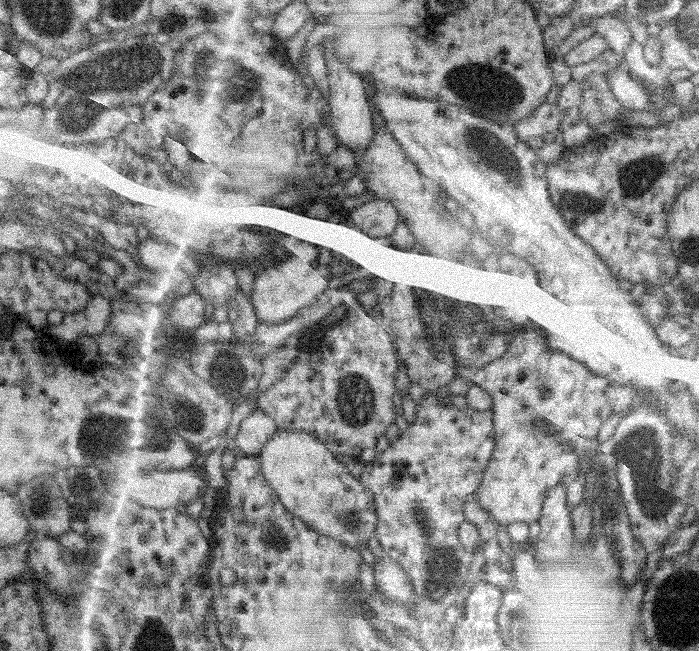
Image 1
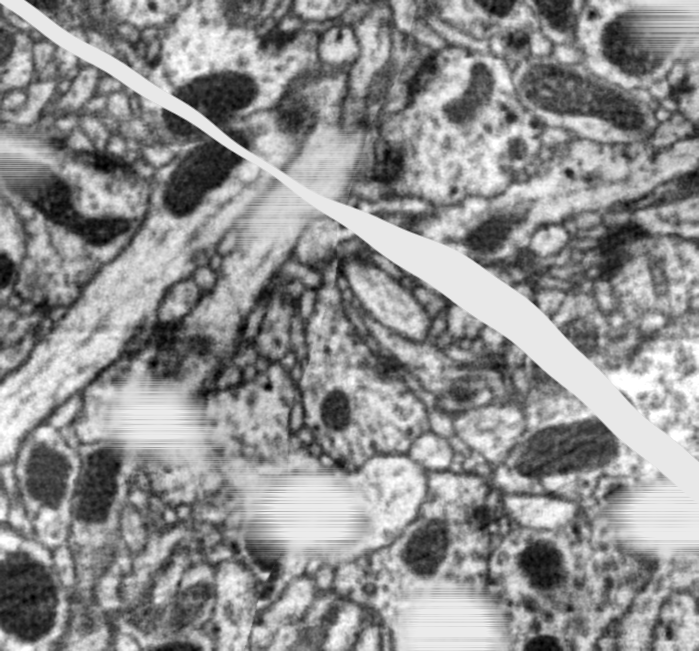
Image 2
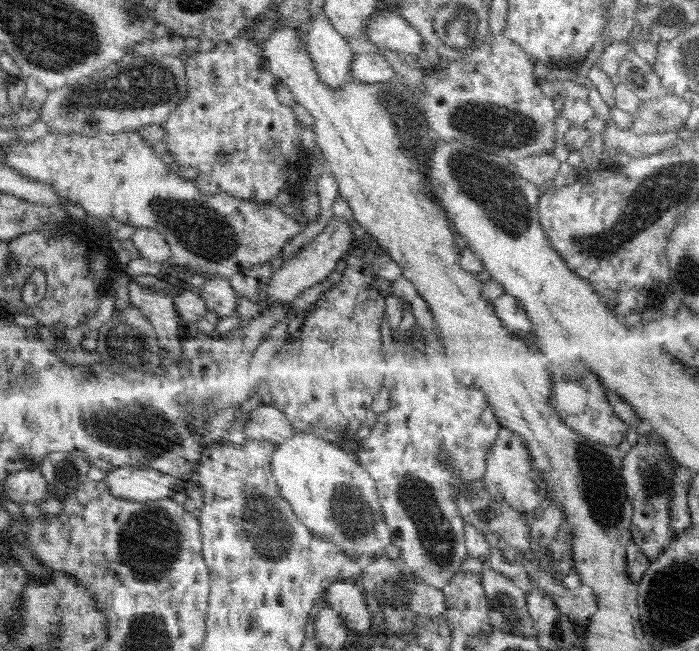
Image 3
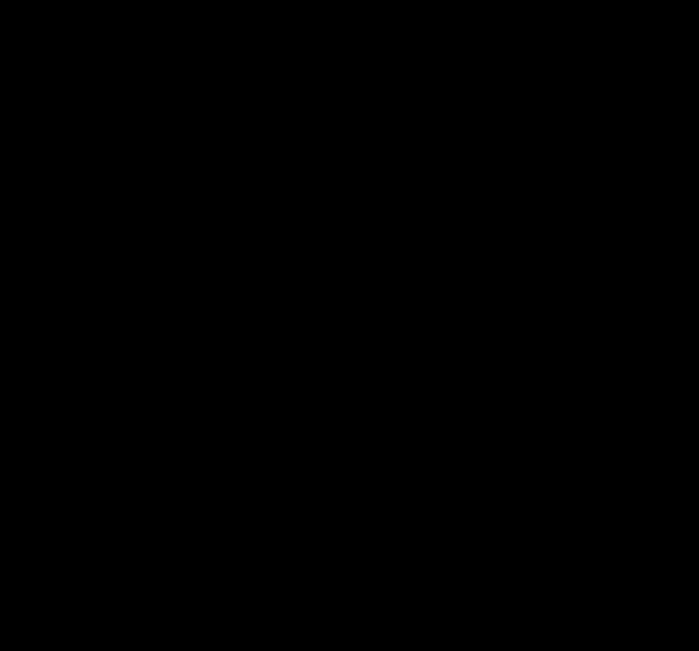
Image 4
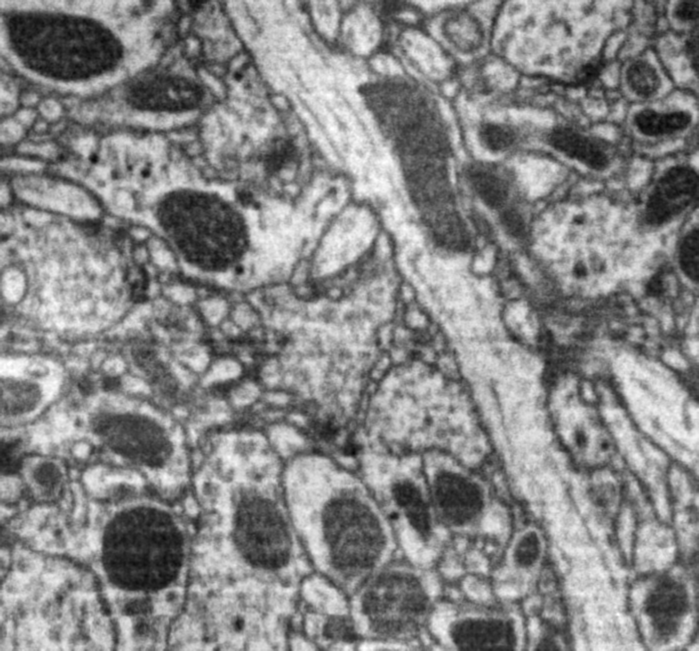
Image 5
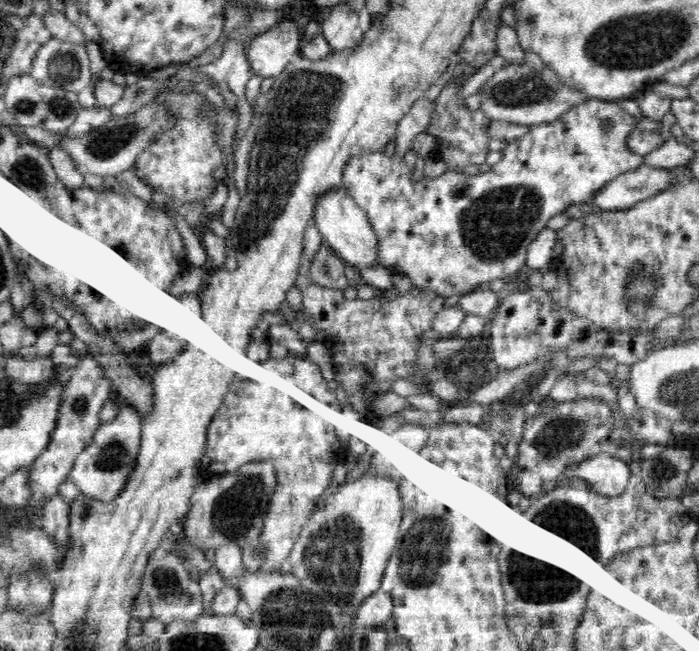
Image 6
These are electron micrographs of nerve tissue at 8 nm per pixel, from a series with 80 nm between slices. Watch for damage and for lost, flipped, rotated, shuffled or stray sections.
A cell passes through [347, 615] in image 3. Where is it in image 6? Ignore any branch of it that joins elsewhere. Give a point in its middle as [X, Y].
[376, 608]

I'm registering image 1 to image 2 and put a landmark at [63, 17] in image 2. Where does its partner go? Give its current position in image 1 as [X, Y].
[637, 16]

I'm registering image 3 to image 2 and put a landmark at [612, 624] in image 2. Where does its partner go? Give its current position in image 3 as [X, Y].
[79, 597]

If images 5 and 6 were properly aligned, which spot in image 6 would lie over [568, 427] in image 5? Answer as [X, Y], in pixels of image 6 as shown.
[119, 443]

